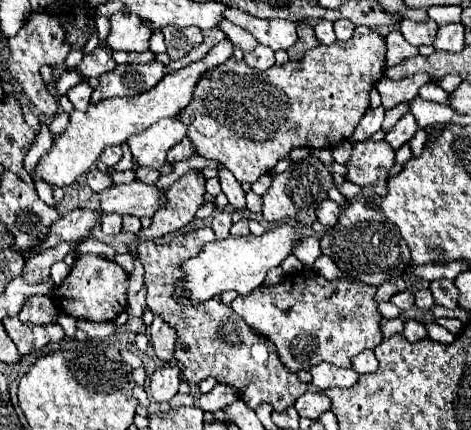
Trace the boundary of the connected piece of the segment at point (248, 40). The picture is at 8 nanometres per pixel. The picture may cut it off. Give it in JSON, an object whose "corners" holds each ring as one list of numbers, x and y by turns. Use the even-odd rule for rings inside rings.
{"corners":[[222,18,218,24,216,24,216,28,220,28,224,34,226,34,226,38,230,40,230,42,234,42,234,44,238,44,244,52,248,52,250,48,254,48,258,42,246,32,246,30,242,30,242,28,238,28,236,24,232,24,230,20,226,20,226,18]]}

